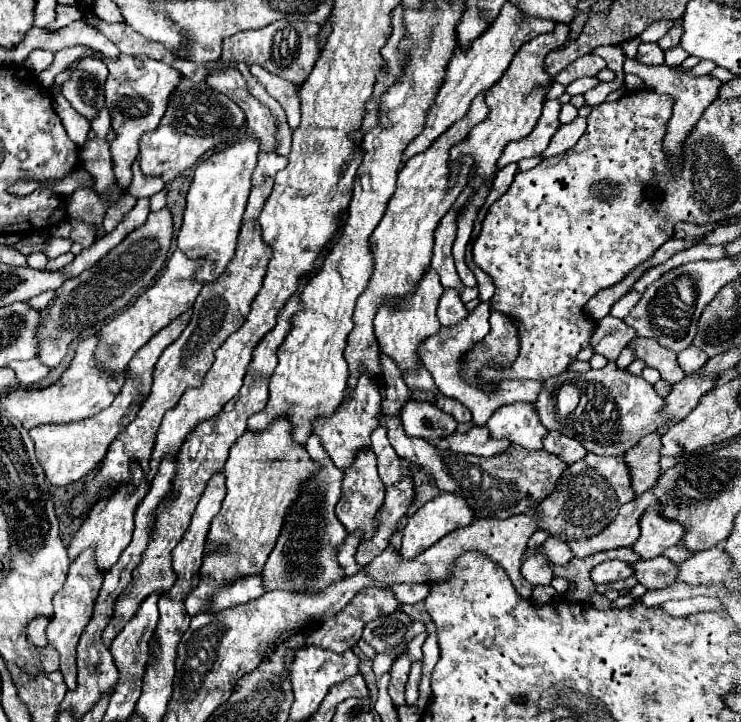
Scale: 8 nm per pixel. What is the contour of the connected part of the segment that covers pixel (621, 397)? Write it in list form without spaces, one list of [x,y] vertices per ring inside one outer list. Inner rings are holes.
[[[609,362],[601,370],[589,370],[585,374],[563,372],[561,376],[545,380],[534,406],[539,420],[545,424],[547,430],[557,430],[565,436],[577,438],[589,452],[599,456],[619,456],[633,448],[649,432],[667,426],[665,418],[659,416],[663,398],[657,396],[653,386],[643,376],[633,376],[627,370],[615,368],[613,362]],[[569,380],[581,388],[581,400],[575,412],[567,420],[561,420],[554,402],[559,386]]]

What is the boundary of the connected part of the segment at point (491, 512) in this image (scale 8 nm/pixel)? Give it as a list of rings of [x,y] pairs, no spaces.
[[[381,416],[381,424],[385,424],[389,430],[387,438],[401,458],[409,460],[417,468],[423,468],[439,492],[449,492],[465,498],[477,518],[509,518],[513,514],[527,512],[535,504],[541,504],[549,492],[553,492],[557,480],[567,468],[561,458],[549,454],[547,450],[525,450],[517,444],[511,444],[499,456],[489,456],[489,460],[473,454],[451,454],[449,450],[439,450],[427,440],[405,436],[401,420],[395,416]]]

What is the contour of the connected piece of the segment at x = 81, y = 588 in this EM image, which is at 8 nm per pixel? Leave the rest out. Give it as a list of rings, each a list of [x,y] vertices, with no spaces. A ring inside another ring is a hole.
[[[87,548],[83,550],[69,568],[69,576],[63,584],[63,588],[55,594],[53,598],[53,608],[55,614],[47,626],[47,640],[53,648],[57,648],[57,652],[61,654],[61,674],[65,678],[65,684],[69,690],[75,688],[77,684],[77,668],[75,668],[75,654],[77,654],[77,642],[85,630],[85,626],[91,620],[93,614],[93,604],[97,600],[97,594],[101,590],[103,584],[103,572],[97,566],[97,558],[95,558],[95,550]]]

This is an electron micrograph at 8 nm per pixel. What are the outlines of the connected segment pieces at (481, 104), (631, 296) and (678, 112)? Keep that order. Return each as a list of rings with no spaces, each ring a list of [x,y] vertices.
[[[485,94],[477,96],[471,102],[469,112],[453,126],[449,128],[445,134],[441,134],[425,152],[411,156],[405,166],[399,172],[397,178],[397,188],[393,192],[393,196],[389,198],[385,216],[381,218],[381,222],[377,224],[377,228],[373,230],[373,234],[369,236],[369,246],[375,258],[375,266],[373,266],[373,276],[369,278],[369,288],[361,294],[361,300],[357,300],[357,308],[355,308],[355,328],[351,330],[349,338],[347,338],[347,348],[345,348],[345,358],[349,364],[349,382],[347,382],[347,390],[345,396],[353,396],[355,384],[361,378],[361,374],[367,374],[369,380],[373,380],[375,384],[381,384],[383,380],[383,366],[381,366],[381,358],[379,358],[379,348],[377,348],[377,340],[373,334],[373,318],[379,310],[381,304],[387,304],[391,300],[403,300],[409,292],[413,292],[417,288],[417,284],[421,282],[421,278],[425,276],[425,272],[429,270],[431,258],[433,258],[433,234],[437,224],[441,222],[441,216],[445,216],[453,202],[457,200],[461,190],[467,184],[468,174],[473,165],[473,158],[466,156],[463,159],[461,172],[457,176],[455,184],[449,184],[449,148],[457,142],[463,140],[469,130],[485,120],[485,116],[489,114],[485,108]]]
[[[635,290],[627,292],[627,294],[625,294],[621,300],[617,300],[617,304],[611,308],[611,314],[617,316],[617,318],[623,318],[625,314],[629,314],[629,310],[633,308],[633,304],[637,304],[639,298],[641,298],[639,292],[635,292]]]
[[[627,60],[625,62],[625,72],[627,74],[637,74],[639,78],[643,78],[645,88],[651,88],[657,94],[667,94],[667,96],[673,98],[673,116],[671,116],[671,120],[667,124],[665,152],[669,156],[673,156],[671,158],[673,162],[681,160],[681,142],[683,142],[683,138],[687,136],[687,132],[691,132],[693,124],[701,118],[703,110],[717,98],[721,82],[715,76],[709,76],[709,74],[707,76],[691,76],[691,74],[679,72],[675,68],[669,68],[665,64],[649,68],[649,66],[643,66],[643,64],[635,64],[635,60]]]

